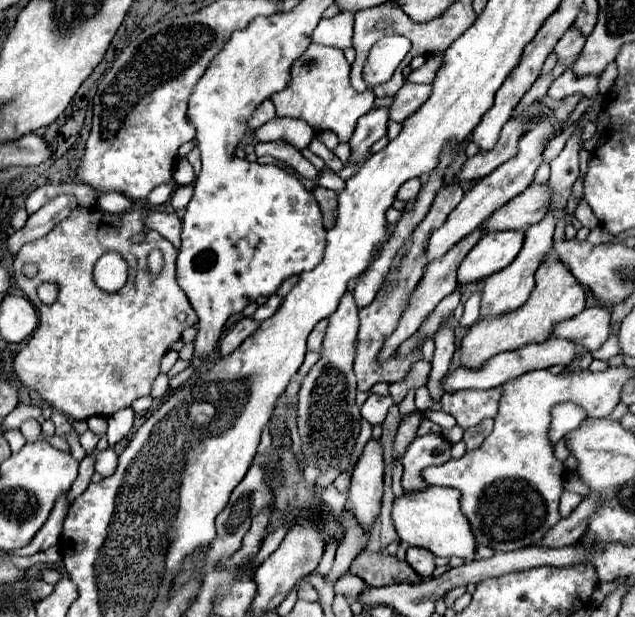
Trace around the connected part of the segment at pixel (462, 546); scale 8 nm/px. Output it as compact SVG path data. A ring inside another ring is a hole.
M431 486L421 492L407 492L405 496L397 498L393 504L393 522L399 534L399 540L403 540L409 546L421 546L431 550L435 556L457 556L461 560L473 560L475 558L475 536L471 532L471 524L461 512L461 492L455 488L437 488Z

